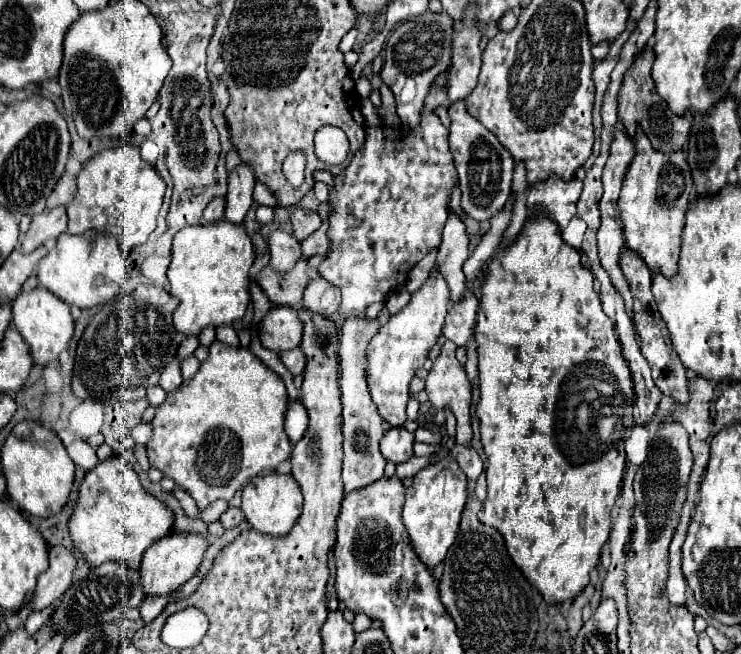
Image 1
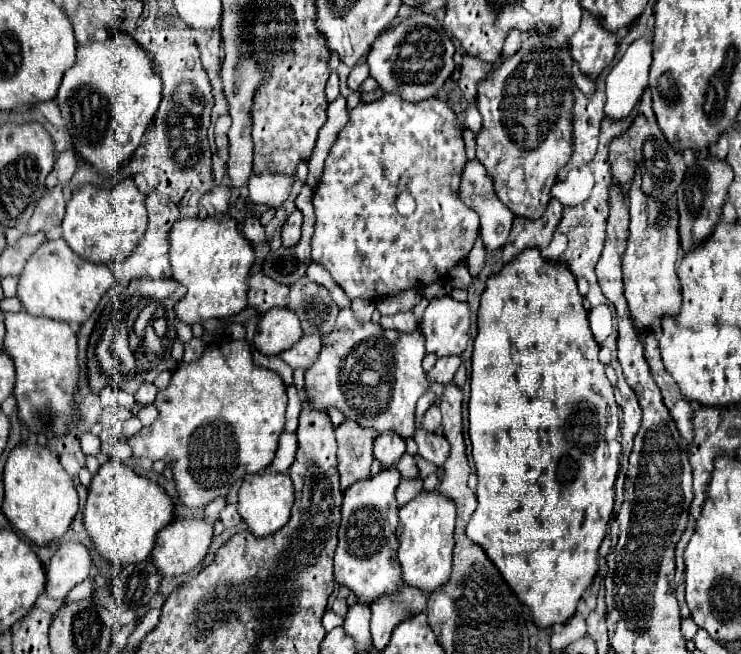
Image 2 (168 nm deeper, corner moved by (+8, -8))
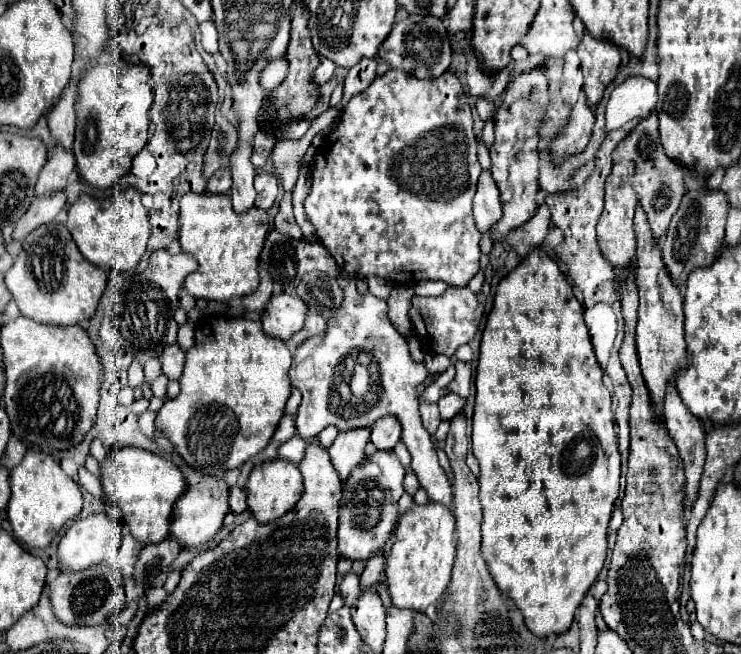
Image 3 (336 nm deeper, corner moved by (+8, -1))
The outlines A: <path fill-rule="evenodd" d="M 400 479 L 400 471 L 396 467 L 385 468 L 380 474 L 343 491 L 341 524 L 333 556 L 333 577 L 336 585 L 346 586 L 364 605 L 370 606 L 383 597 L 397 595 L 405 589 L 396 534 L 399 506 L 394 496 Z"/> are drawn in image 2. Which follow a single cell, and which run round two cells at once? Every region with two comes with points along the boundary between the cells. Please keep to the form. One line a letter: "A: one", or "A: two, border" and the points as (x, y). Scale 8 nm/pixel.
A: one

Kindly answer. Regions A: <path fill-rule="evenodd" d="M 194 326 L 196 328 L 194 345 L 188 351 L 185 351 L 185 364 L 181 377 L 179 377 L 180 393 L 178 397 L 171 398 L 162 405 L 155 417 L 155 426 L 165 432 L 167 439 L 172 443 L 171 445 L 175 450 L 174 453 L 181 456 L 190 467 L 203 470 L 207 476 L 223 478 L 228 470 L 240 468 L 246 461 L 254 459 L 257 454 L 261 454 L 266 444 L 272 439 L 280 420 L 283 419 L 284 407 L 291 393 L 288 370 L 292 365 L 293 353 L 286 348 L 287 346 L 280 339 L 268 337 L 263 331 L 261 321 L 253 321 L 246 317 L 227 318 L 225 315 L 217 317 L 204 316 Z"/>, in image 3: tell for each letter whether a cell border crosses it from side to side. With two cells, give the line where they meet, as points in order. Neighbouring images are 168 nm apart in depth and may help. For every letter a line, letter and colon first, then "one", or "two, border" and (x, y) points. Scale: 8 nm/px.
A: one

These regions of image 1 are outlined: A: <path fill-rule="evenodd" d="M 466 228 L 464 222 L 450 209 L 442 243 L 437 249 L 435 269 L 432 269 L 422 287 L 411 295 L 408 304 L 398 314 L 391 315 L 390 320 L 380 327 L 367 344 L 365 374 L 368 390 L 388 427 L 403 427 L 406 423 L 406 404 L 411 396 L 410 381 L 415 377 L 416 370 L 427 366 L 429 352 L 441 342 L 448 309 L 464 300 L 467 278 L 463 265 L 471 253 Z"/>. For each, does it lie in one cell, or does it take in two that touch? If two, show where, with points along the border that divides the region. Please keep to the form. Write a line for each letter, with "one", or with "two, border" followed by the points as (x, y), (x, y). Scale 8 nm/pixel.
A: two, border (435, 269), (445, 279), (451, 304)

